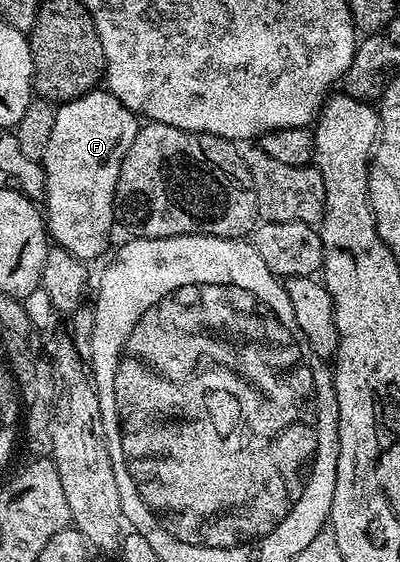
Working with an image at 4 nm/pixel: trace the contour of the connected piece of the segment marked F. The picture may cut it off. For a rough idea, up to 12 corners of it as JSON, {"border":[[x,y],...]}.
{"border":[[106,89],[61,104],[40,160],[49,238],[104,254],[139,126]]}

